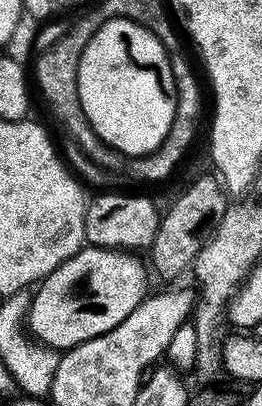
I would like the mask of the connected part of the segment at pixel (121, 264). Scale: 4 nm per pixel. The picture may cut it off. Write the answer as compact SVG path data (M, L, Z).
M80 248L33 292L26 320L31 336L41 345L65 351L118 327L150 293L149 270L136 257L123 249Z

